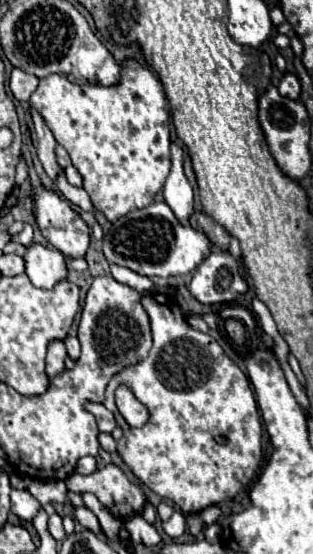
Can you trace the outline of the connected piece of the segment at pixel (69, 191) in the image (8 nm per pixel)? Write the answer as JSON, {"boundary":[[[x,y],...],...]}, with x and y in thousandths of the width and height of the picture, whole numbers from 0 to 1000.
{"boundary":[[[204,310],[179,321],[179,336],[185,336],[185,343],[204,350],[204,357],[211,357],[217,365],[230,365],[236,372],[262,375],[268,383],[300,383],[300,368],[294,368],[294,361],[288,361],[288,354],[268,347],[268,339],[236,339],[236,336],[224,336],[217,325],[211,325],[211,318],[204,318]]]}

